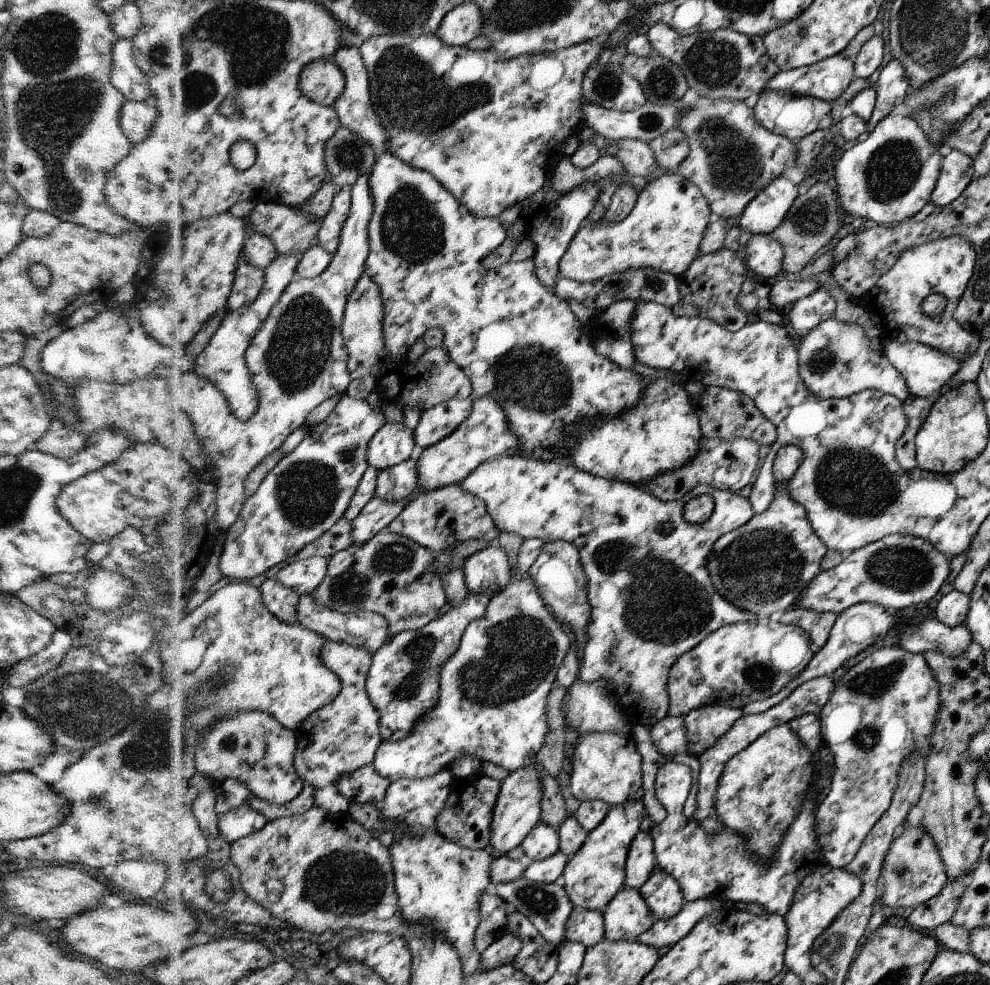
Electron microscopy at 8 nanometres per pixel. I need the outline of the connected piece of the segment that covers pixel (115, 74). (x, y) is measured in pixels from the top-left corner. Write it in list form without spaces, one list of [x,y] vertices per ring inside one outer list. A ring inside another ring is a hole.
[[[120,39],[113,47],[111,84],[125,100],[152,102],[148,78],[145,78],[134,58],[132,39]]]

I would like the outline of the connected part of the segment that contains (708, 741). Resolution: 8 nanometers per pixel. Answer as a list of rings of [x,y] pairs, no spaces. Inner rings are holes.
[[[707,705],[685,715],[685,725],[691,738],[691,756],[699,756],[704,750],[712,749],[724,734],[743,717],[743,709]]]

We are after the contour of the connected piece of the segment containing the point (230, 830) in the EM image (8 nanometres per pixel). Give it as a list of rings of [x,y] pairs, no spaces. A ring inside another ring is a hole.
[[[246,804],[219,816],[219,834],[233,845],[245,837],[261,832],[268,824],[270,820],[262,812]]]

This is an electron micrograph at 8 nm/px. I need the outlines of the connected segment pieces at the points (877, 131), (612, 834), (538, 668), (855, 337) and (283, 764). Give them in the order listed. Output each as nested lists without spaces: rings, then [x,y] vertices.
[[[886,116],[859,140],[856,146],[846,150],[838,160],[836,170],[836,190],[839,191],[843,212],[855,218],[867,218],[878,225],[907,221],[931,201],[942,172],[943,157],[938,146],[928,137],[926,131],[914,118],[908,116]]]
[[[639,796],[621,806],[612,806],[606,820],[588,833],[582,848],[566,864],[561,885],[577,909],[602,911],[616,892],[624,886],[624,862],[627,862],[632,840],[640,831],[646,811]]]
[[[526,578],[526,580],[513,579],[512,583],[509,584],[506,589],[500,590],[495,596],[490,598],[486,613],[467,627],[459,649],[456,650],[455,655],[449,661],[444,662],[442,673],[439,677],[439,683],[442,687],[442,691],[439,694],[439,702],[436,702],[436,706],[432,706],[432,710],[428,710],[428,713],[424,714],[423,718],[420,718],[418,726],[416,726],[415,730],[412,730],[412,736],[408,736],[406,740],[398,740],[397,742],[385,741],[383,746],[380,746],[380,751],[373,764],[382,776],[390,778],[393,783],[404,778],[422,779],[432,777],[434,774],[440,773],[440,770],[450,771],[455,762],[467,756],[478,758],[482,764],[489,762],[501,766],[510,773],[517,769],[534,765],[537,762],[536,756],[538,752],[542,750],[544,740],[546,740],[546,734],[548,734],[548,710],[546,710],[546,708],[548,708],[548,696],[551,690],[556,686],[559,669],[560,666],[563,665],[564,656],[568,655],[570,638],[568,638],[568,634],[562,630],[562,626],[554,620],[554,616],[548,612],[546,604],[544,604],[542,598],[538,596],[534,584],[531,578]]]
[[[832,317],[800,339],[799,371],[807,388],[822,399],[851,397],[873,389],[906,401],[911,396],[907,380],[892,366],[884,351],[872,346],[867,332],[858,323],[840,322]]]
[[[242,710],[236,716],[220,718],[220,720],[214,722],[214,727],[207,733],[197,752],[197,765],[201,772],[211,777],[215,783],[231,779],[240,780],[240,782],[248,784],[250,790],[256,796],[260,796],[262,800],[282,805],[296,800],[306,788],[306,782],[298,773],[296,765],[297,751],[298,738],[296,732],[283,726],[276,716],[258,710],[248,710],[248,712]]]

